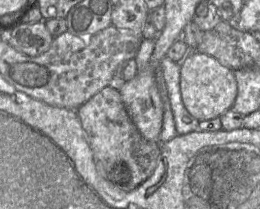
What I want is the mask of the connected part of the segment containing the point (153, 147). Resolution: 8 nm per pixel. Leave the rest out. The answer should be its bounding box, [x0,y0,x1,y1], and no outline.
[76,87,161,192]

